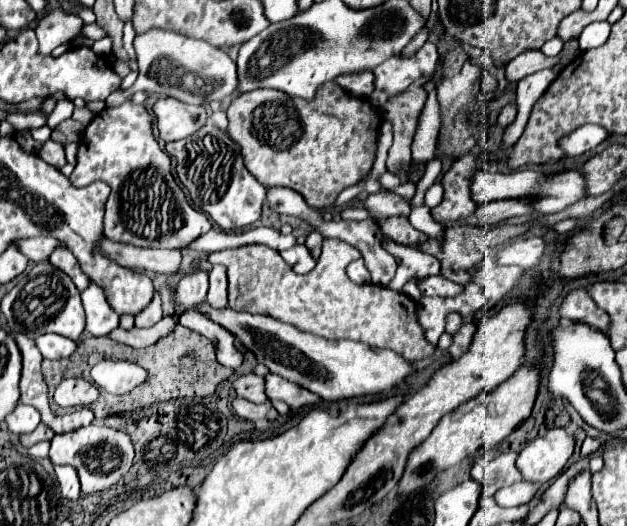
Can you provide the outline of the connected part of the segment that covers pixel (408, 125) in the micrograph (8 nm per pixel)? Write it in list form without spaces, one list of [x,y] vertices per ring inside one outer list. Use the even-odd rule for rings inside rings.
[[[427,78],[413,82],[407,92],[401,92],[399,96],[383,104],[385,118],[393,122],[393,146],[387,156],[387,170],[393,174],[403,172],[403,166],[411,166],[413,162],[411,144],[427,100],[427,92],[421,90],[423,82],[427,82]]]

